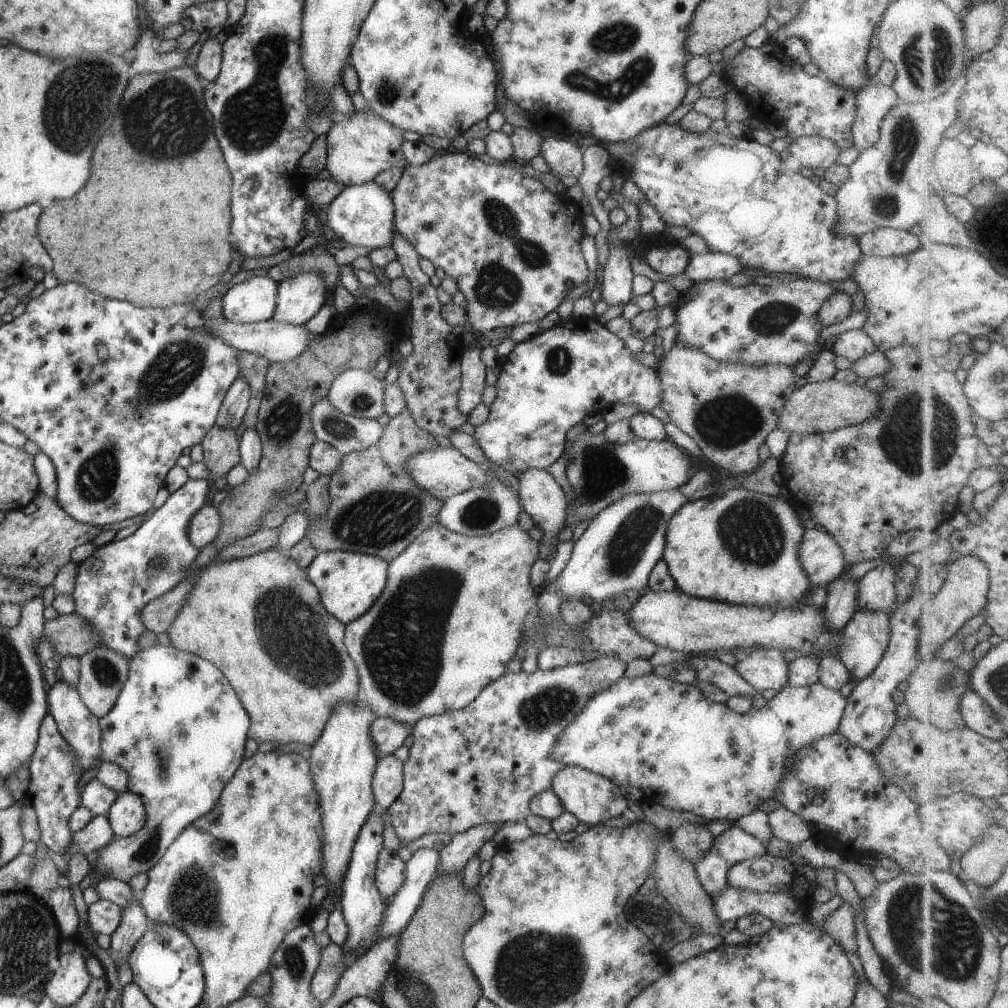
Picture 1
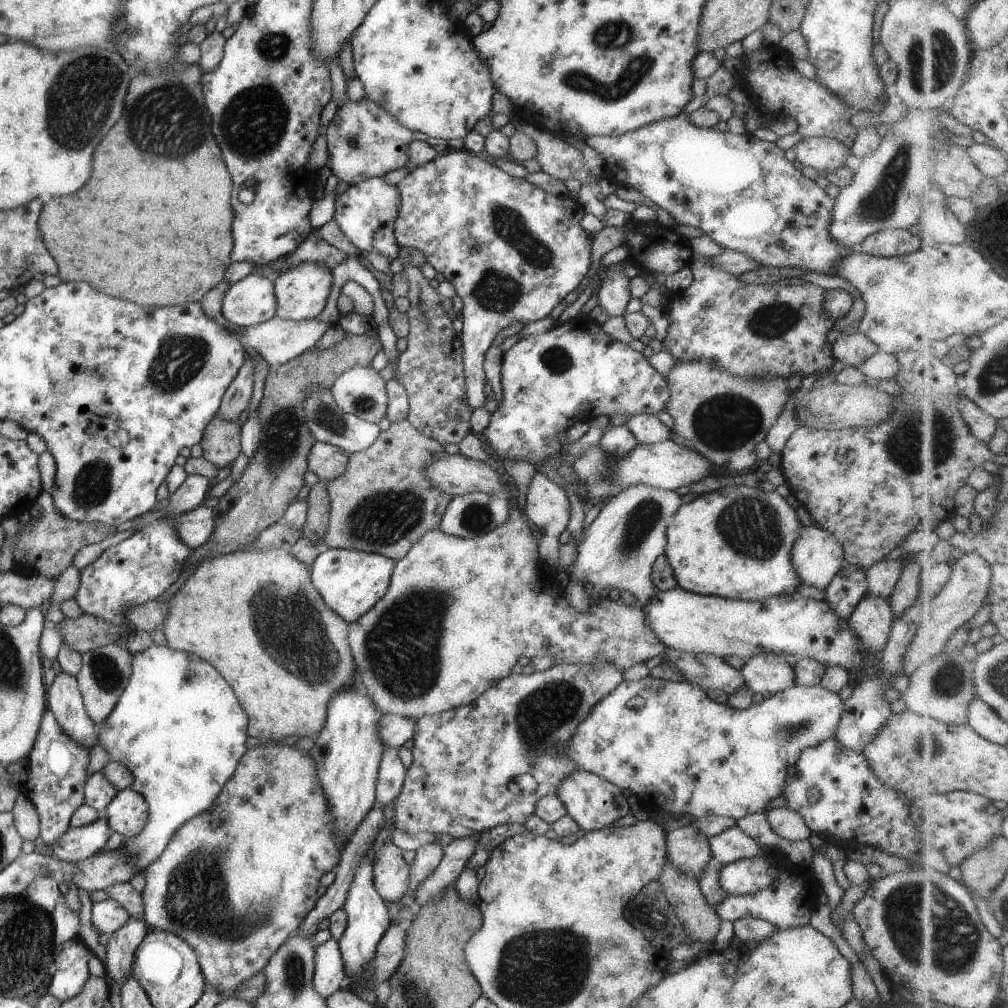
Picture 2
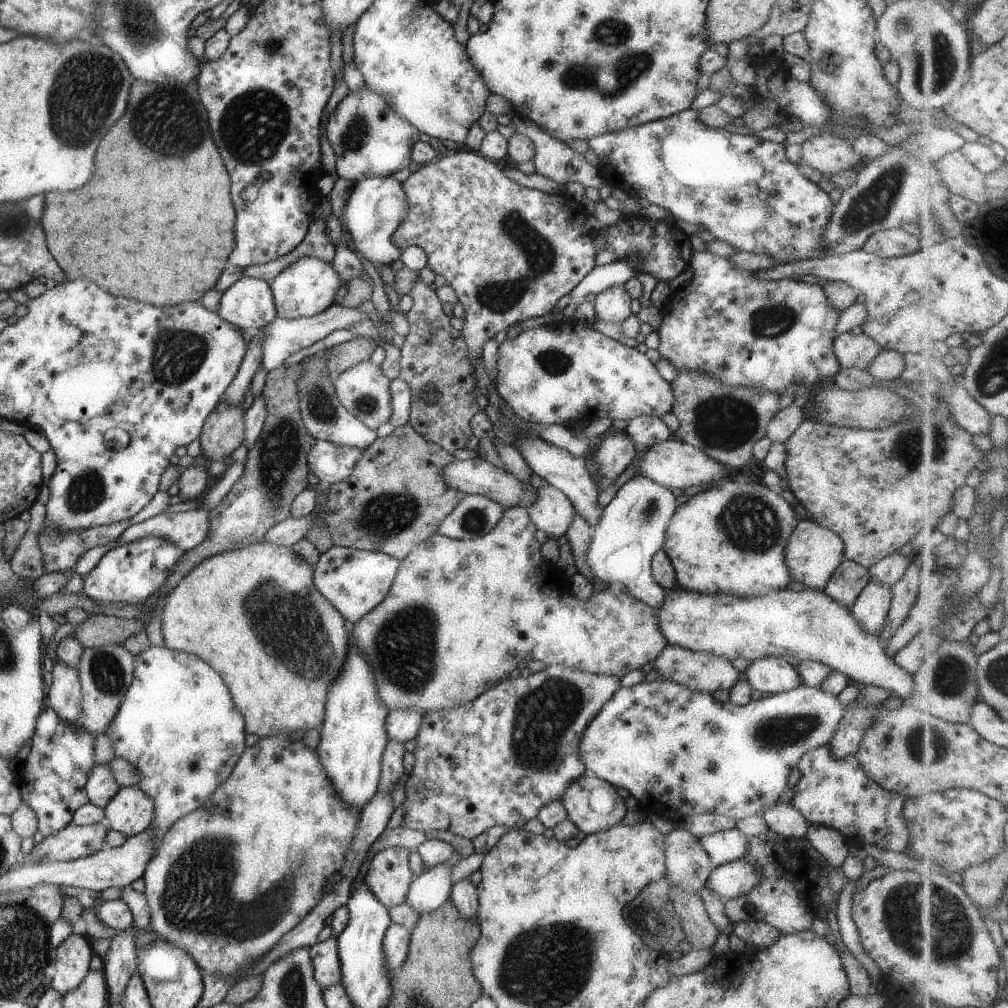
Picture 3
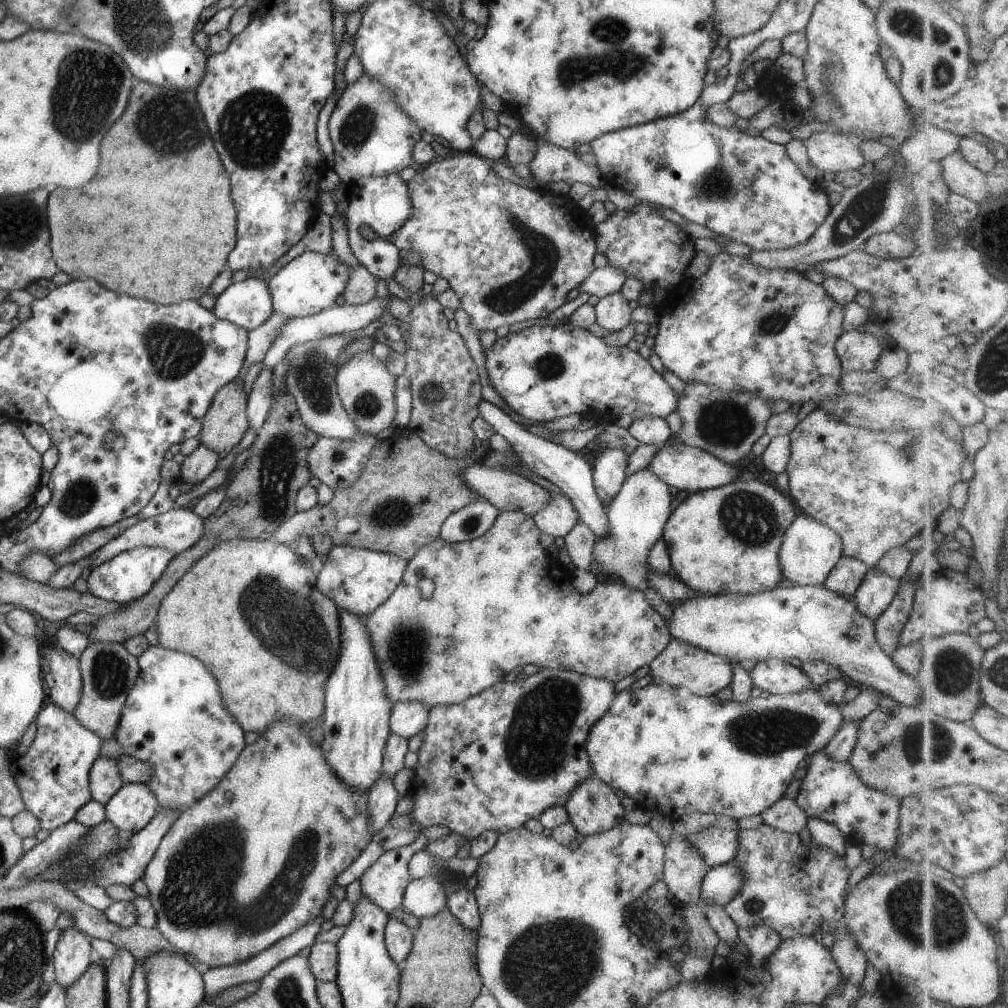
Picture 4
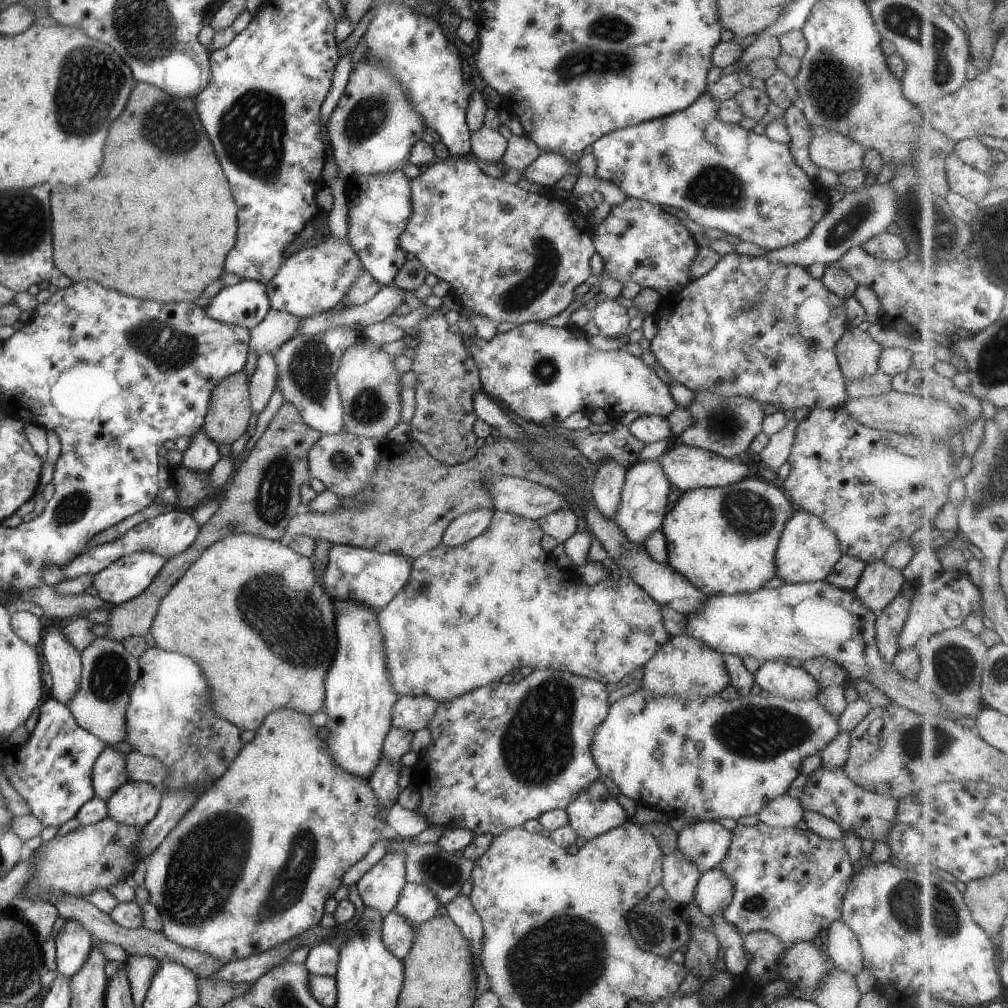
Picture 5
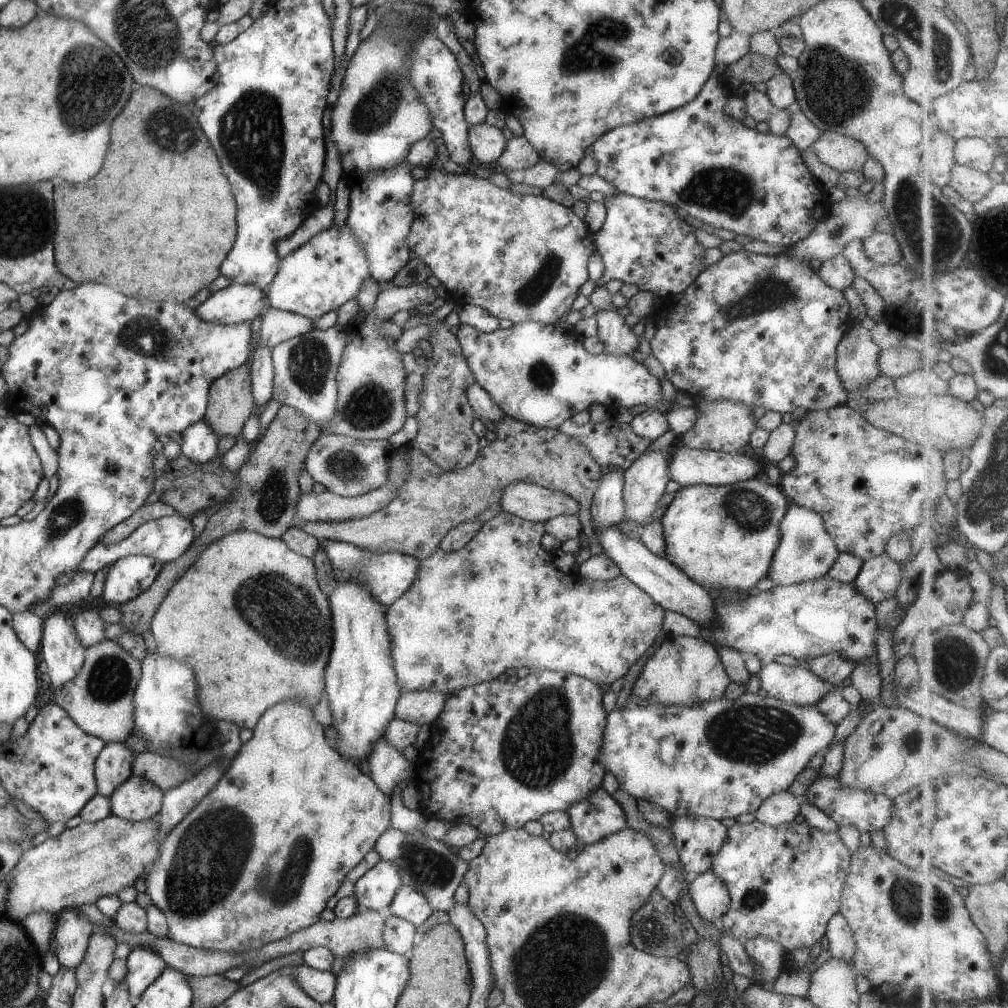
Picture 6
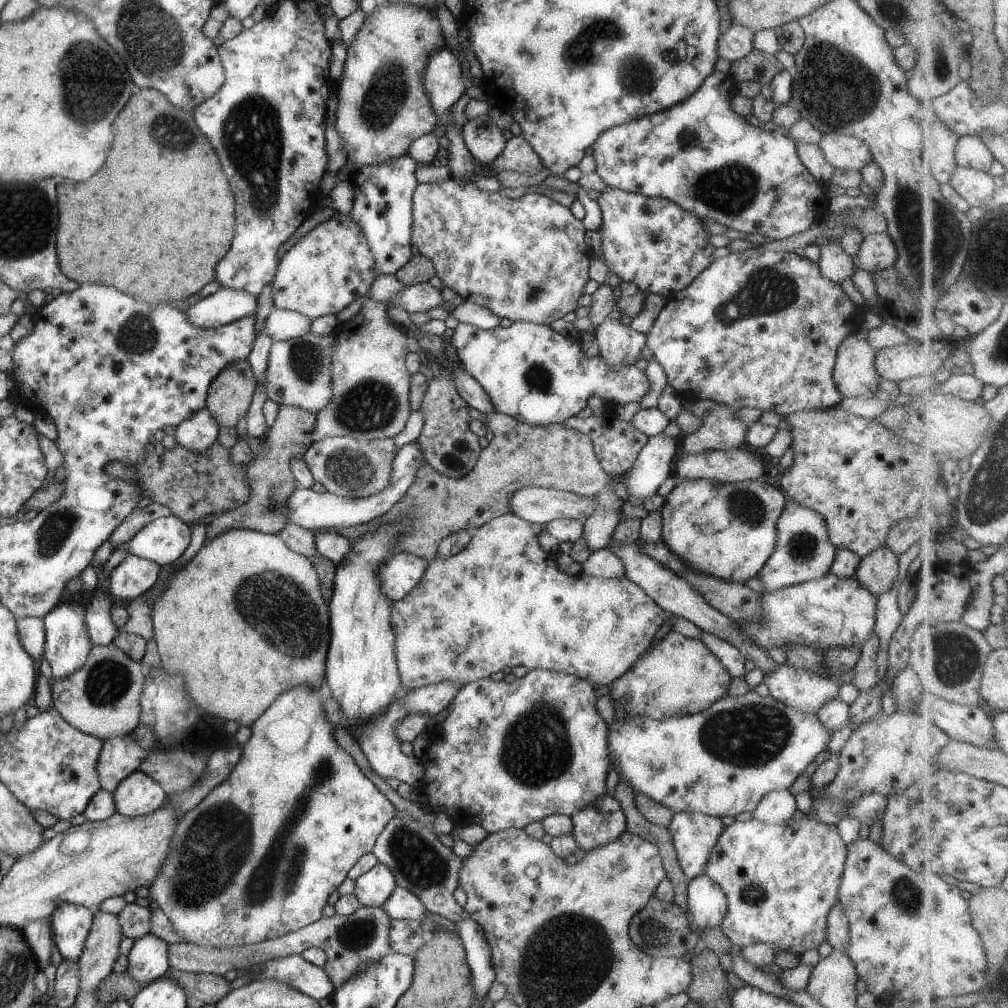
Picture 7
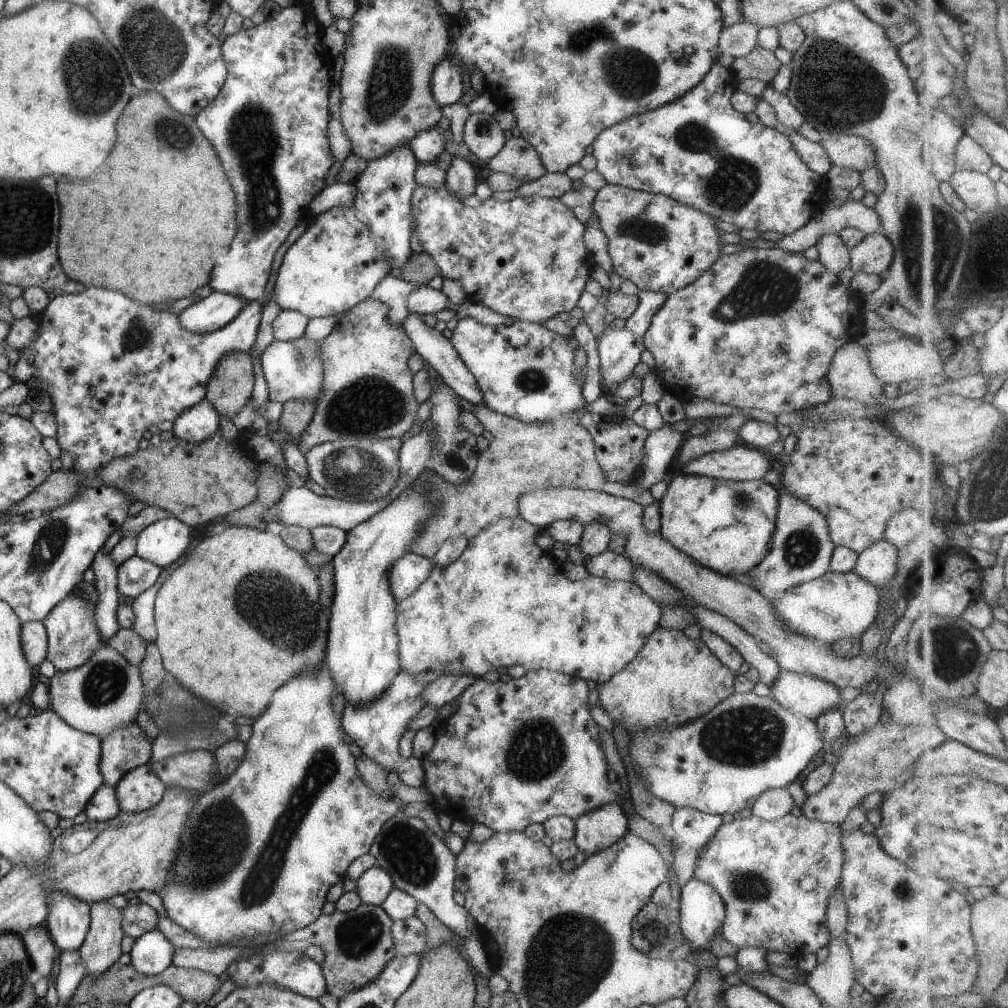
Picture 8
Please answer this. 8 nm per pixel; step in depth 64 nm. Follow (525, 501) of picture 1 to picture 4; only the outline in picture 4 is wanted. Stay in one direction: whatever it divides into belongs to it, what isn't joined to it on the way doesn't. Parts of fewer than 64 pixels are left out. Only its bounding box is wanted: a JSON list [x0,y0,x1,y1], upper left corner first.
[532,494,577,542]

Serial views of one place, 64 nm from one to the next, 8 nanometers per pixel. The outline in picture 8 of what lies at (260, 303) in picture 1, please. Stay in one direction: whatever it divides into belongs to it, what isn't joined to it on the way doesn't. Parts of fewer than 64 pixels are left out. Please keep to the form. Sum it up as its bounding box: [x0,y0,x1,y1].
[177,291,247,334]

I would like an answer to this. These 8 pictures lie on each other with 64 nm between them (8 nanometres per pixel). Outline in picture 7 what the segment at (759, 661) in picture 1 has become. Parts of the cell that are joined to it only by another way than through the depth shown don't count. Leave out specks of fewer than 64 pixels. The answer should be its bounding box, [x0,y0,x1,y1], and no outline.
[762,664,839,714]

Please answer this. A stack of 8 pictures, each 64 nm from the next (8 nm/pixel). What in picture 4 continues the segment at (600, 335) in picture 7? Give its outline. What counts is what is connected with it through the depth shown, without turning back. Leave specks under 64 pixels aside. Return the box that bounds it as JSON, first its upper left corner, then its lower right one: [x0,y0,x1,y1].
[594,292,631,333]

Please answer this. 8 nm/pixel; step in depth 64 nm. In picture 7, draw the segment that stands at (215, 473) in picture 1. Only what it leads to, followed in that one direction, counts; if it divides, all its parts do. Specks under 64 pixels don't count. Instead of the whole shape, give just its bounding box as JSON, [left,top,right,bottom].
[205,360,256,428]

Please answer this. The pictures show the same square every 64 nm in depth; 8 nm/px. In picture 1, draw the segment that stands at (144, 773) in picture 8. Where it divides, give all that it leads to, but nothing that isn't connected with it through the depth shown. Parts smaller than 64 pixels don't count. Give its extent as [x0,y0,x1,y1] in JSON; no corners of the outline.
[106,791,146,837]

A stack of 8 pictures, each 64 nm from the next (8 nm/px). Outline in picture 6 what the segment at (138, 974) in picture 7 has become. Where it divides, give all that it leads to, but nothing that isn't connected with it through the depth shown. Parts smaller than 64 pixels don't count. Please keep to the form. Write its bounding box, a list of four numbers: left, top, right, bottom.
[123,946,165,1003]

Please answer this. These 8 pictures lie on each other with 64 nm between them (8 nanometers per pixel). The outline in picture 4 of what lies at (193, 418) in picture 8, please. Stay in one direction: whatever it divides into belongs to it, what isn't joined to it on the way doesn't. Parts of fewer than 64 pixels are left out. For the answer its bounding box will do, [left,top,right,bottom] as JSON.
[180,444,219,486]

